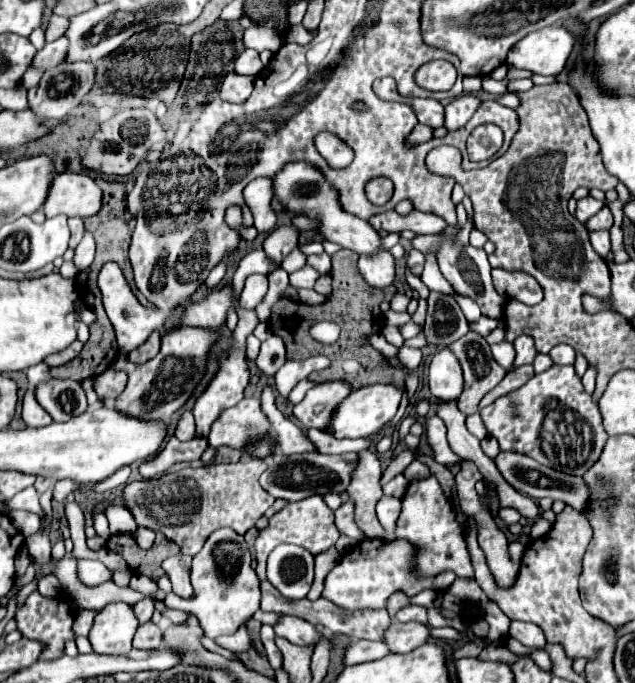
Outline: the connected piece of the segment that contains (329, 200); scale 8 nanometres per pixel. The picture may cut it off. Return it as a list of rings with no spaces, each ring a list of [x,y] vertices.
[[[285,163],[285,167],[281,167],[281,171],[277,171],[277,175],[271,179],[273,183],[273,195],[277,195],[279,203],[285,207],[287,215],[293,217],[307,217],[311,221],[319,221],[317,225],[317,233],[331,243],[341,245],[343,249],[351,249],[357,253],[375,253],[379,249],[379,235],[377,231],[363,219],[349,215],[339,199],[337,199],[337,189],[329,183],[329,179],[325,179],[325,175],[321,175],[321,171],[317,171],[317,167],[309,167],[309,163]]]

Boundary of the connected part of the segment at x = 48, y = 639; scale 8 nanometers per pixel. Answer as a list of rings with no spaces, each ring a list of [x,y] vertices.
[[[33,591],[25,605],[21,609],[17,609],[15,613],[15,621],[17,621],[17,631],[23,637],[29,637],[33,641],[45,643],[45,651],[41,653],[41,661],[51,661],[51,659],[59,659],[59,655],[65,653],[65,643],[75,639],[73,633],[73,607],[69,603],[67,597],[45,597],[39,591]]]

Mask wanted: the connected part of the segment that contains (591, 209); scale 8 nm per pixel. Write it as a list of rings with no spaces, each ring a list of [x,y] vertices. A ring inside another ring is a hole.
[[[587,195],[587,197],[583,197],[583,199],[577,201],[575,217],[577,217],[581,223],[587,223],[587,219],[593,217],[597,211],[601,211],[603,205],[605,205],[603,201],[597,201],[597,199],[593,199],[591,195]]]

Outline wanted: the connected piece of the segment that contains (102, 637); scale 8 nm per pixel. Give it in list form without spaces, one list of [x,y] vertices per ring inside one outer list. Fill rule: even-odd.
[[[109,603],[93,623],[89,641],[97,655],[127,655],[137,629],[137,617],[127,603]]]

